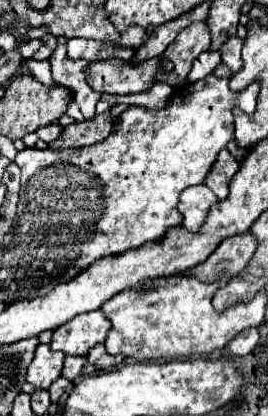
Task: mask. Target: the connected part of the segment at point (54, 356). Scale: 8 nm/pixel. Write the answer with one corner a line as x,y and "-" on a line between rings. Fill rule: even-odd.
38,345
34,361
28,367
26,379
38,389
48,389
62,375
62,363
64,353
52,351
50,345

